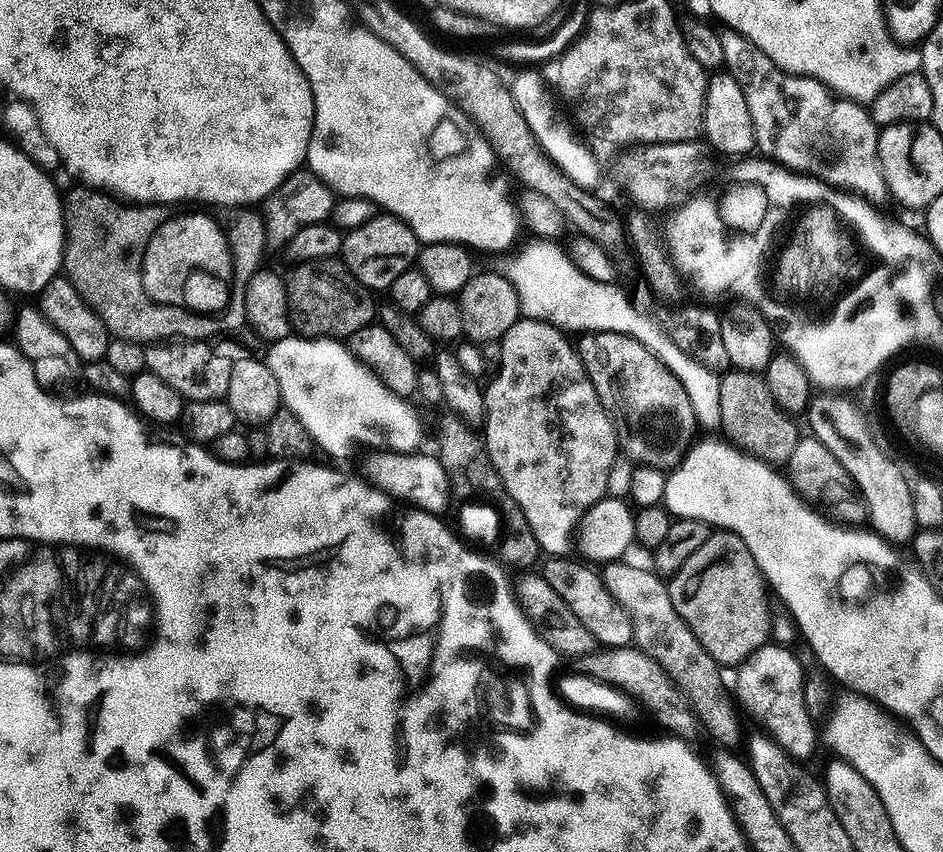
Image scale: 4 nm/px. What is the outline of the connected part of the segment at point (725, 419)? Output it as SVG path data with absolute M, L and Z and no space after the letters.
M735 370L723 373L718 399L722 406L719 431L725 432L727 443L735 444L740 451L747 452L763 464L787 465L802 432L796 429L796 420L776 404L763 375Z

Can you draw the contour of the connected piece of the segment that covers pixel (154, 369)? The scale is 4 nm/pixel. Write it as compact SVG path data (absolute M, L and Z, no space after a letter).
M181 340L179 342L157 342L147 345L144 349L146 371L158 374L162 382L167 382L171 388L178 390L184 401L197 400L210 402L223 400L230 390L230 370L233 357L223 356L211 348L211 343L202 340Z

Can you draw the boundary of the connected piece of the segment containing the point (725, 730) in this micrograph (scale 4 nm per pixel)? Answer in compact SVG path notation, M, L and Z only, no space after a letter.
M605 563L602 575L610 594L614 594L617 602L628 612L635 646L658 662L673 684L683 692L703 731L708 731L717 740L717 745L728 750L735 749L735 744L740 740L741 713L729 689L728 692L724 689L724 680L720 677L721 665L710 658L710 654L706 654L702 642L694 638L690 626L686 626L678 610L674 610L667 583L651 567L639 568L636 564L624 563Z

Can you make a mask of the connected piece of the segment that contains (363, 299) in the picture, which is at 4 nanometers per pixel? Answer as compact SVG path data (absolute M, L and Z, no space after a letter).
M339 259L310 260L291 270L284 289L288 295L288 323L295 335L307 336L310 340L344 342L377 319L378 304L372 301L373 293L358 281L349 279L348 267Z

